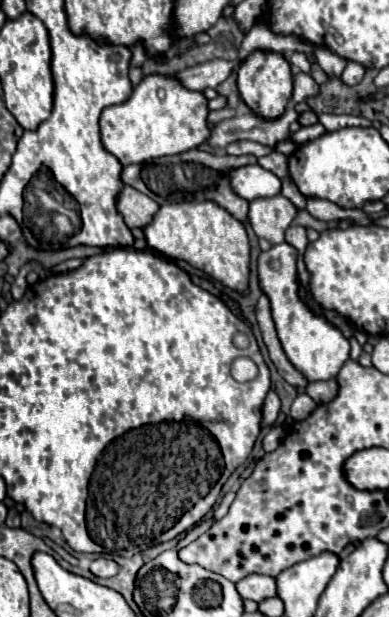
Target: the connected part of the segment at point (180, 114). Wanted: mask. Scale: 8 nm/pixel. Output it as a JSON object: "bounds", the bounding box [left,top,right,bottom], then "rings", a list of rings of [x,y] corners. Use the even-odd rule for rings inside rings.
{"bounds":[100,76,210,166],"rings":[[[148,76],[134,88],[132,96],[124,104],[110,106],[102,112],[100,136],[102,136],[104,148],[110,154],[114,154],[122,162],[122,166],[128,166],[128,164],[138,164],[138,162],[162,158],[162,156],[182,154],[186,150],[194,150],[194,148],[206,144],[206,140],[210,138],[206,116],[208,116],[208,106],[206,106],[206,98],[202,96],[202,92],[186,90],[172,76]]]}

